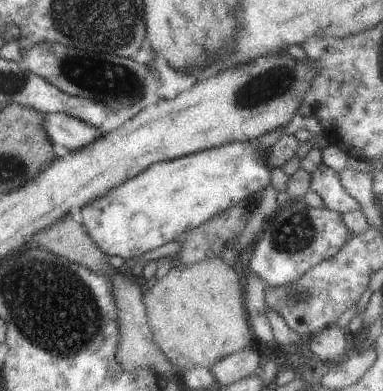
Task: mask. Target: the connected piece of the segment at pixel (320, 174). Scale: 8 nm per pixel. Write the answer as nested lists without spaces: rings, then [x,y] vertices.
[[[321,163],[309,174],[308,189],[315,191],[323,202],[323,207],[343,215],[345,211],[359,211],[359,203],[349,197],[339,183],[339,175],[332,168]]]

